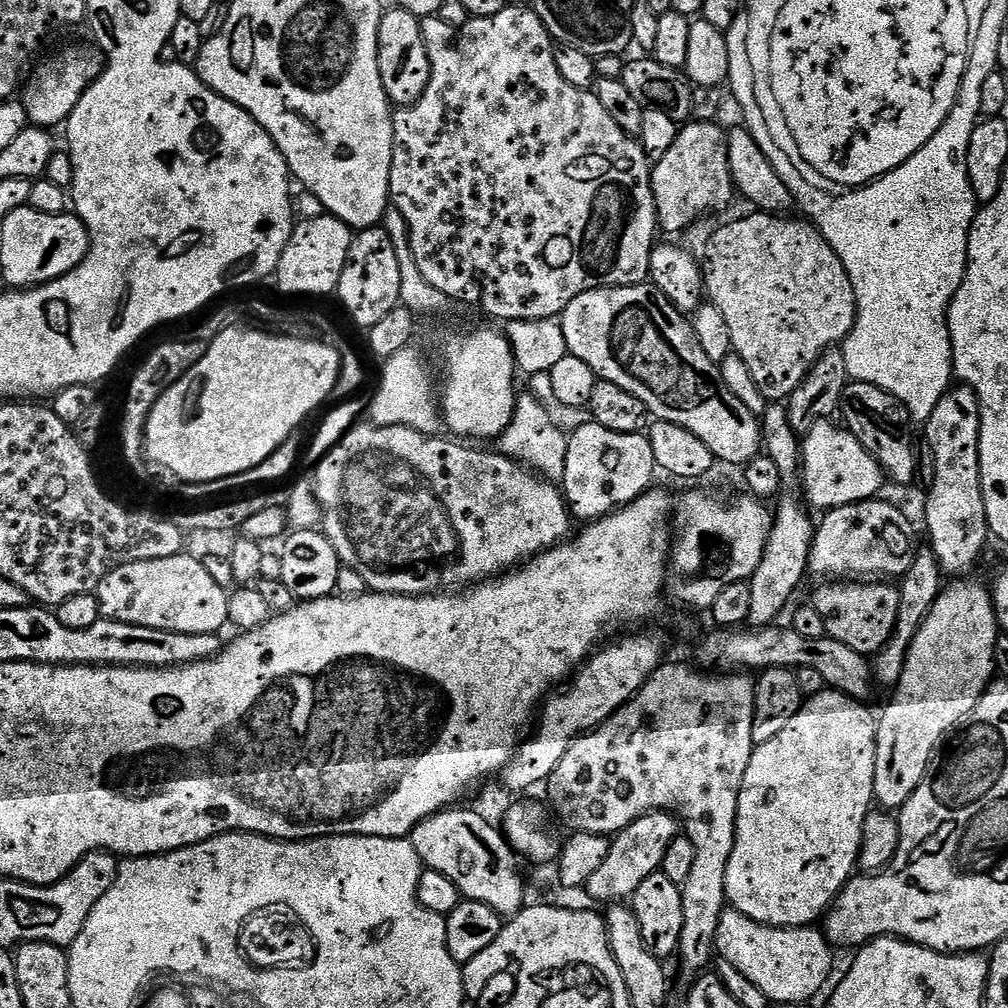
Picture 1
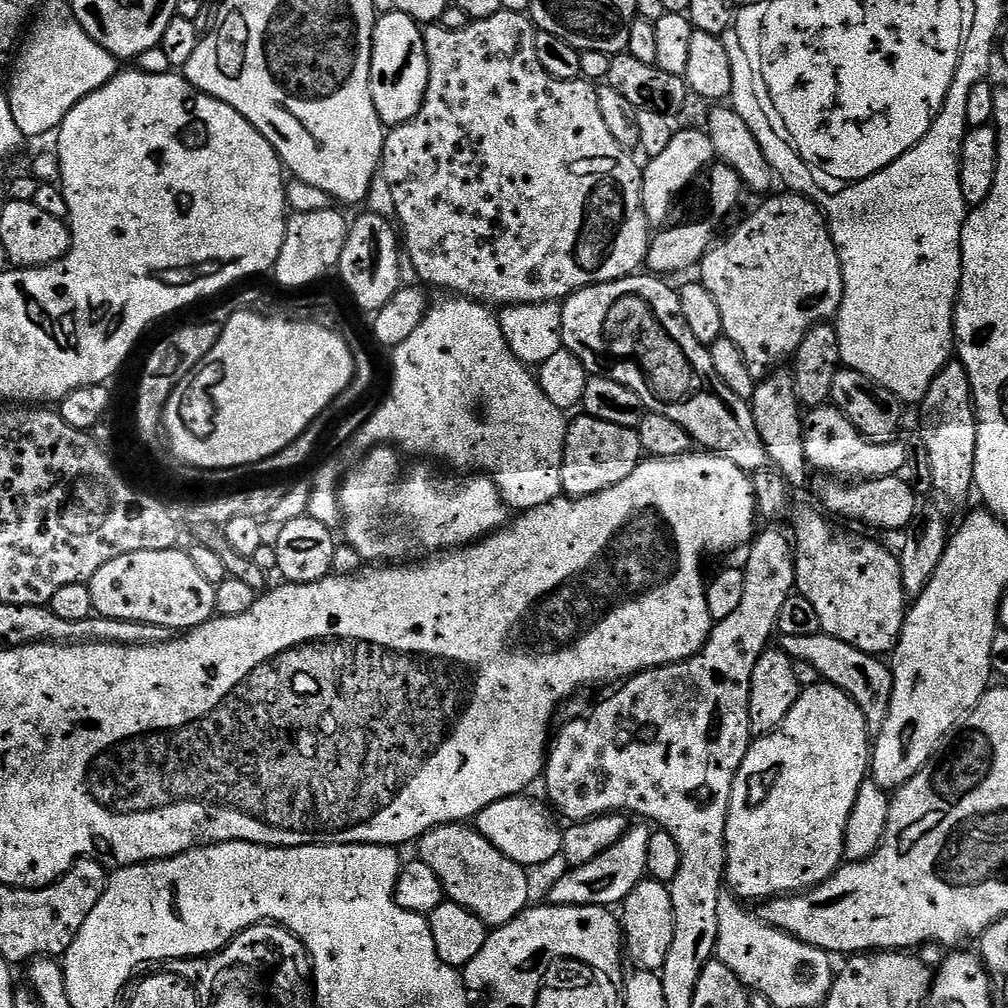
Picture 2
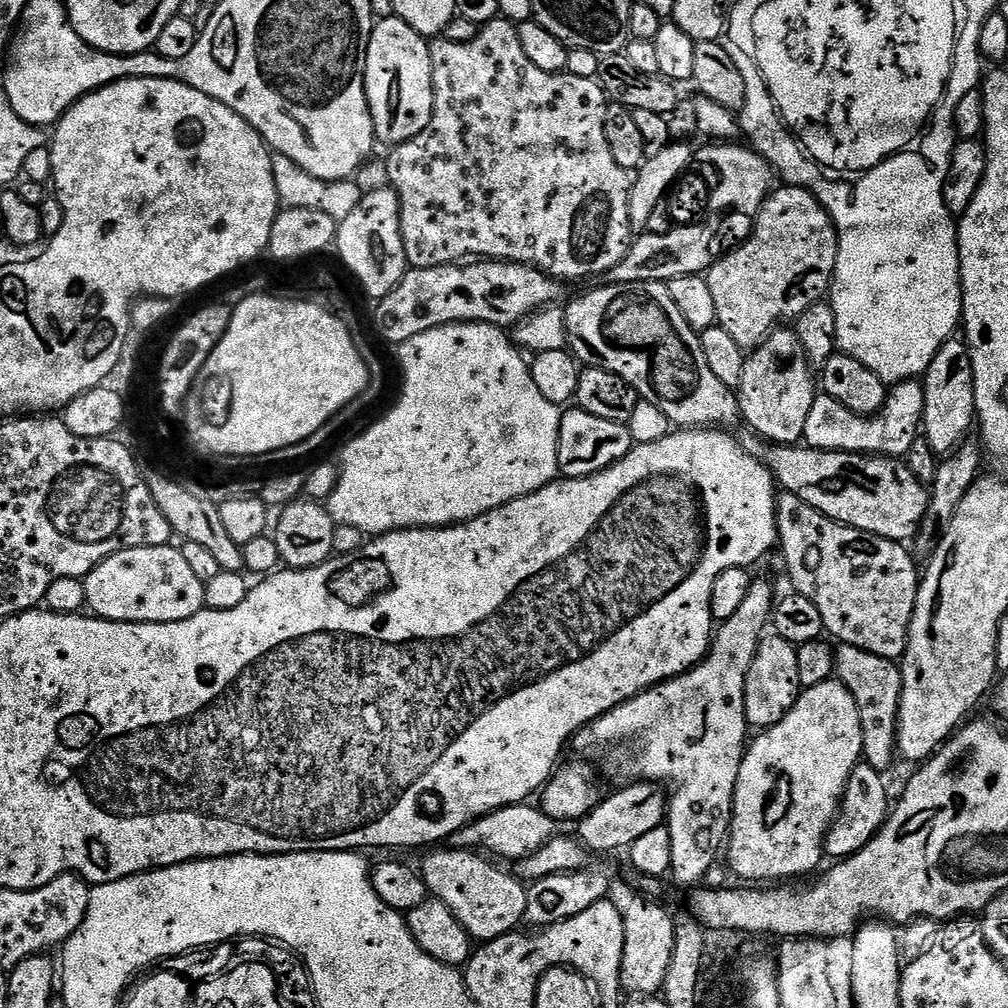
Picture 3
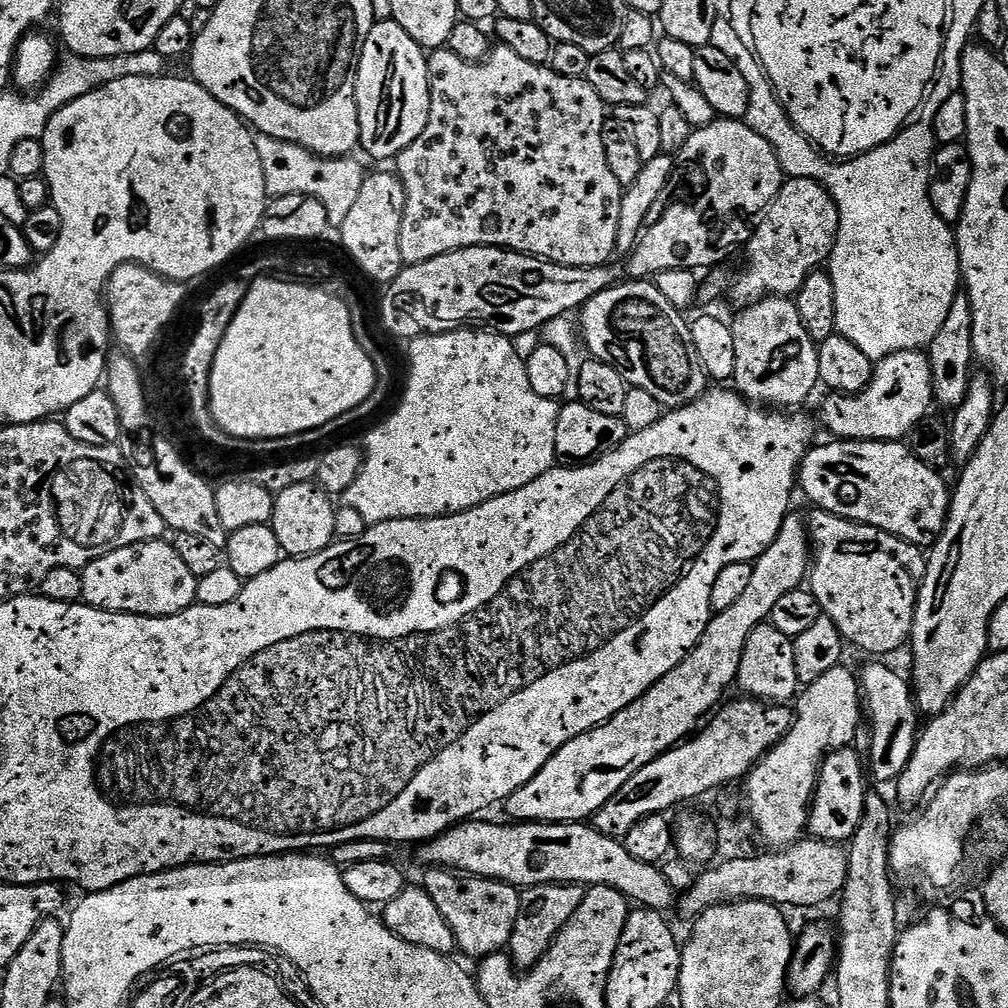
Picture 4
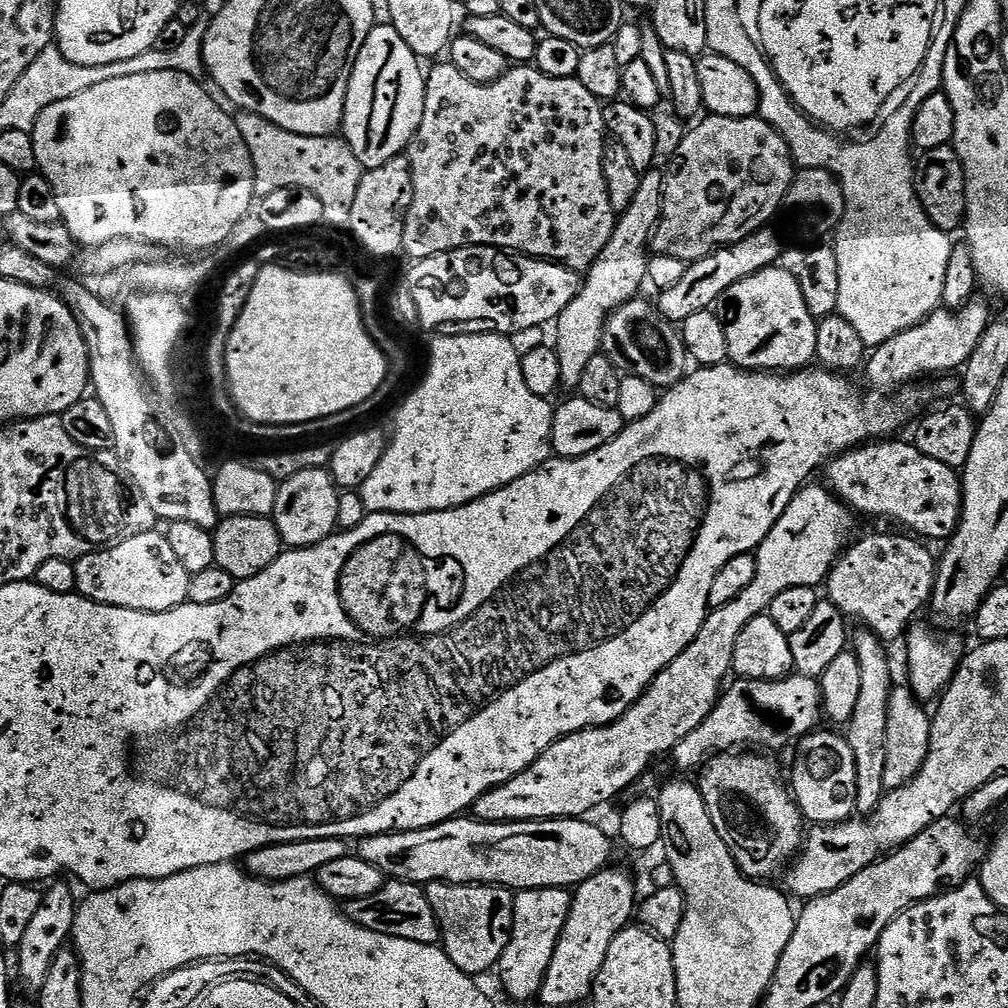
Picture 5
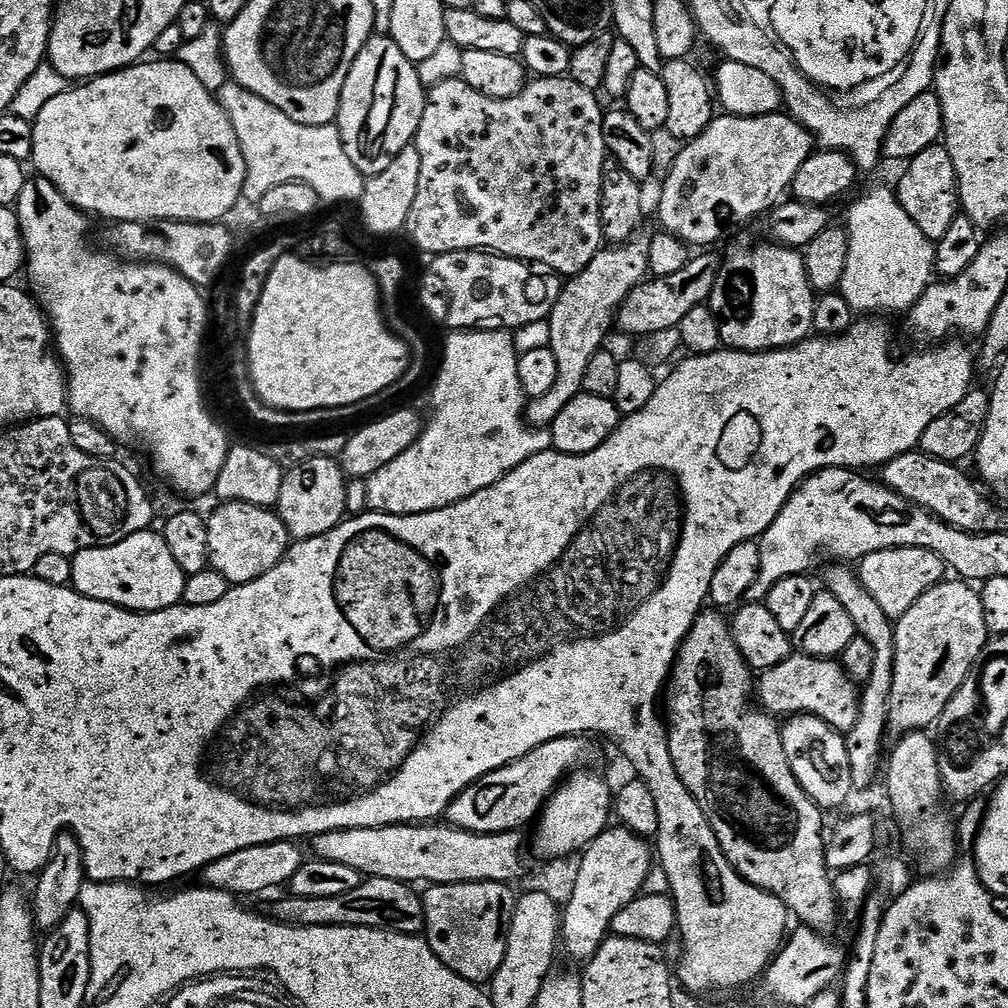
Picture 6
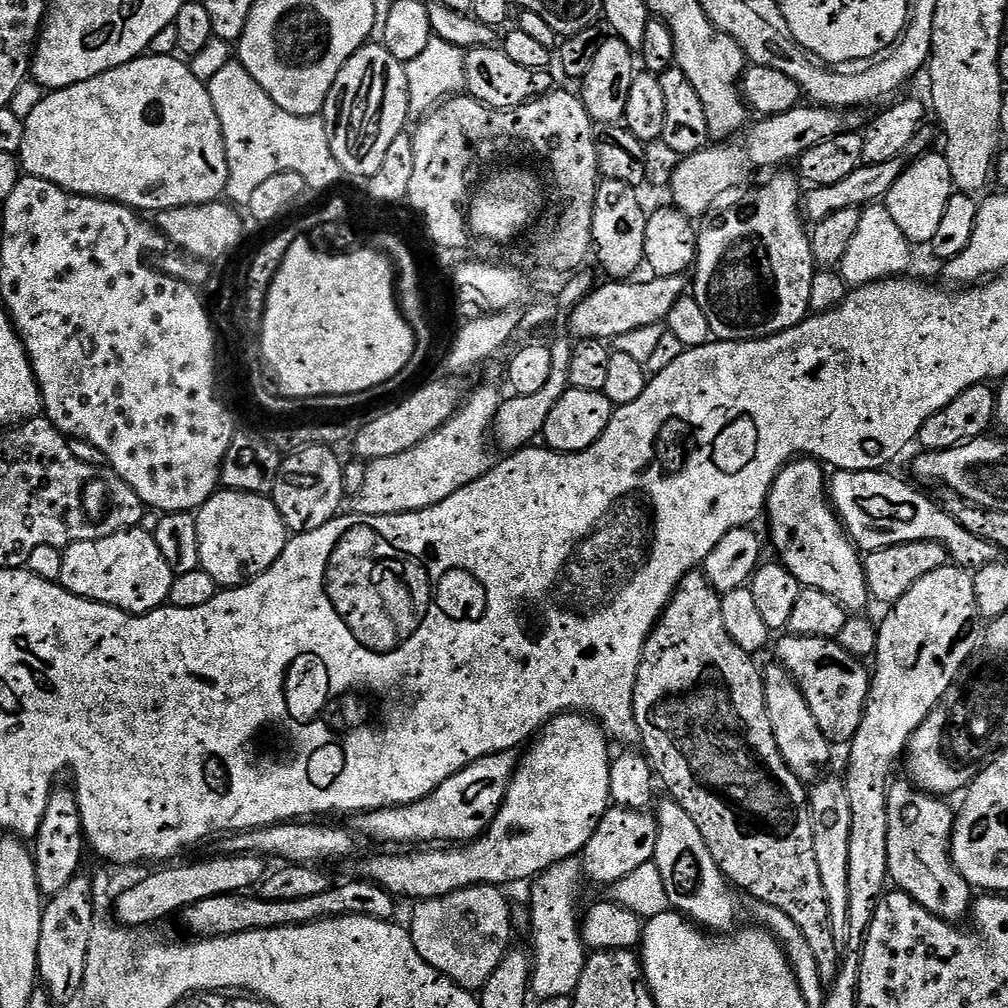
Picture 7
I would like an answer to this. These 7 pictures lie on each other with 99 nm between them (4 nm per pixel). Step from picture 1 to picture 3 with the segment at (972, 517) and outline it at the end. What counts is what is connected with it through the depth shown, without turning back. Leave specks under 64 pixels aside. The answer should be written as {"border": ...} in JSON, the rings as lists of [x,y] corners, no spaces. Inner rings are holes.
{"border":[[[963,339],[947,340],[934,354],[934,362],[930,362],[928,371],[922,377],[924,386],[924,418],[922,436],[928,441],[937,457],[943,458],[949,452],[969,439],[974,428],[976,414],[976,395],[974,394],[974,366],[970,358],[970,350]]]}

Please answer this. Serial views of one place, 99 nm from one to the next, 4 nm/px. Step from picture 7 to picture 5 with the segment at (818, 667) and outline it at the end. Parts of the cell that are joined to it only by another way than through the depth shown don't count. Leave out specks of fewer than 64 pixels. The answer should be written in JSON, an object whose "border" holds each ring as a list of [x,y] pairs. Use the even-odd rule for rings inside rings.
{"border":[[[793,674],[783,676],[781,680],[736,678],[723,689],[711,714],[694,731],[686,734],[682,742],[678,742],[670,756],[671,759],[676,759],[677,766],[684,771],[681,773],[692,774],[703,768],[713,756],[725,750],[753,748],[777,754],[776,752],[790,747],[792,743],[793,747],[821,727],[823,707],[824,696],[820,692],[819,679],[811,676]]]}

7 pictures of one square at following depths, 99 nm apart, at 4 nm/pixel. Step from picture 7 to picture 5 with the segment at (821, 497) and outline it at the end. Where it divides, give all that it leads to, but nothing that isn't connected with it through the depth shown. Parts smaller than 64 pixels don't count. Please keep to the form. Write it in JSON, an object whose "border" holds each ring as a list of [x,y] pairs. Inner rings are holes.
{"border":[[[867,630],[853,635],[850,640],[851,651],[858,658],[858,666],[862,669],[862,687],[858,693],[858,703],[854,706],[854,714],[846,725],[846,739],[850,750],[854,750],[854,766],[858,774],[858,798],[856,811],[867,818],[875,813],[882,802],[886,791],[886,720],[888,703],[894,687],[892,681],[892,664],[888,661],[885,641],[880,640]]]}

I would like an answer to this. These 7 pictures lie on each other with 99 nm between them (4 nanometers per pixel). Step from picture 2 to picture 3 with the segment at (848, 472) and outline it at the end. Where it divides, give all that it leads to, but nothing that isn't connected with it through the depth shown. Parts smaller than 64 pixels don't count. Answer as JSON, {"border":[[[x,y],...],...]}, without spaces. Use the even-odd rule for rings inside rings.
{"border":[[[919,379],[901,380],[888,388],[884,405],[871,416],[856,416],[842,402],[817,395],[806,418],[803,443],[827,452],[861,452],[863,456],[907,457],[910,446],[921,435],[924,418],[924,386]]]}

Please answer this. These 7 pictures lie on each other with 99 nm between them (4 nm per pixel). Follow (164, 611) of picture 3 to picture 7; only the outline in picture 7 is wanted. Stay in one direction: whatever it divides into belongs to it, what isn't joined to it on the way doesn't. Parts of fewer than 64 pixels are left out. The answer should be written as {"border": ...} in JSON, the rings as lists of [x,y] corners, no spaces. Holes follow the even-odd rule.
{"border":[[[143,527],[131,528],[125,532],[114,534],[110,538],[98,538],[90,542],[74,542],[63,549],[62,574],[58,583],[67,592],[81,596],[87,600],[97,600],[99,604],[108,604],[112,608],[120,608],[124,612],[143,614],[162,608],[168,604],[168,595],[172,589],[174,573],[166,566],[166,558],[162,558],[162,550],[158,550],[158,542],[151,531],[144,532]]]}

